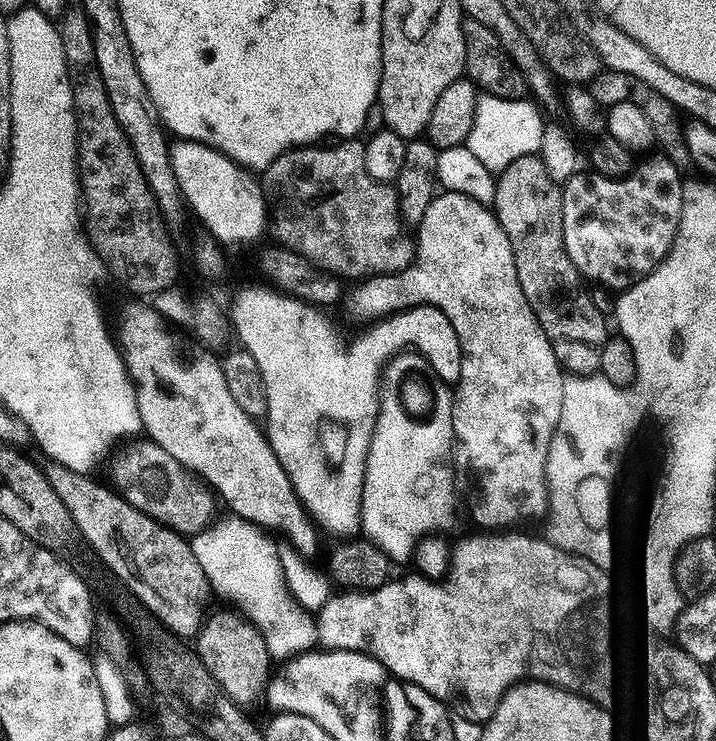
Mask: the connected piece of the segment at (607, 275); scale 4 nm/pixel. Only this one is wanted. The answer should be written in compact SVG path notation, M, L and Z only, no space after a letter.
M659 155L644 158L649 160L642 161L629 176L599 176L601 173L596 170L576 170L569 180L563 181L564 245L570 262L574 262L585 281L597 280L596 284L605 290L623 290L646 278L668 257L680 221L684 180L679 170L668 161L671 159L667 155Z

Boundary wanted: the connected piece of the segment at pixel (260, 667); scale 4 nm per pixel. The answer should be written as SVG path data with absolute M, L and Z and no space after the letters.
M239 611L216 612L208 621L199 625L195 633L194 653L205 670L212 674L216 684L226 695L240 702L254 699L266 684L266 670L270 657L266 642L261 638L255 624L249 622Z

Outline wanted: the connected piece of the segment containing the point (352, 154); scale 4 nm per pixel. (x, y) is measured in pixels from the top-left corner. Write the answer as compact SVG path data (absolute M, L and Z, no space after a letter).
M344 138L339 142L332 142L329 148L320 148L324 146L297 146L290 152L283 152L270 166L263 169L262 187L264 190L264 203L266 205L266 216L270 221L270 232L276 235L277 245L283 246L289 252L296 252L304 256L311 264L315 264L324 272L330 272L337 278L349 276L352 282L359 281L361 278L369 276L391 276L394 272L401 272L407 268L414 259L414 240L411 235L404 233L406 229L405 221L400 215L400 203L396 197L395 187L391 183L370 178L366 170L366 158L364 157L364 144L356 138Z

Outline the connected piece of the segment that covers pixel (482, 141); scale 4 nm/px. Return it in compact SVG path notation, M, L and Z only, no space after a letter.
M483 95L477 101L476 119L465 145L487 169L493 174L499 174L518 158L535 155L539 151L546 124L537 111L539 109L535 103L526 98L508 100Z

